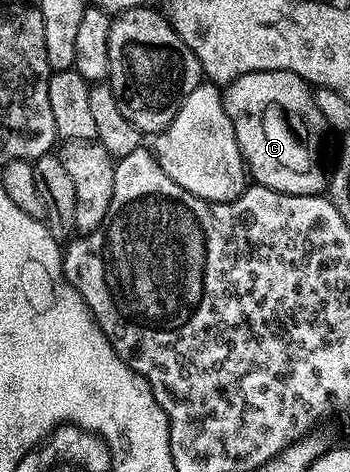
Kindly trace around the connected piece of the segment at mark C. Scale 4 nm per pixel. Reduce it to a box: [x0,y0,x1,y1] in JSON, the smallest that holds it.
[224,71,328,195]

